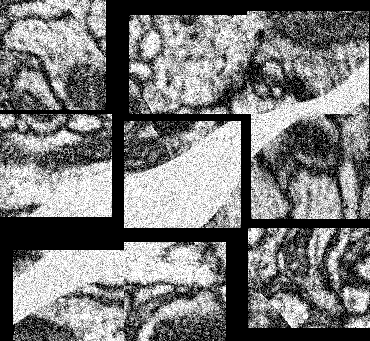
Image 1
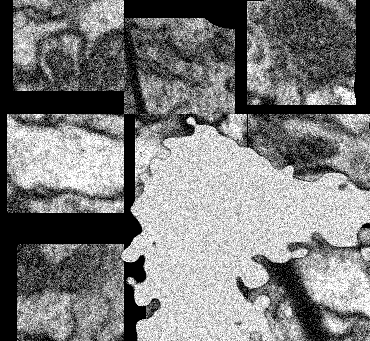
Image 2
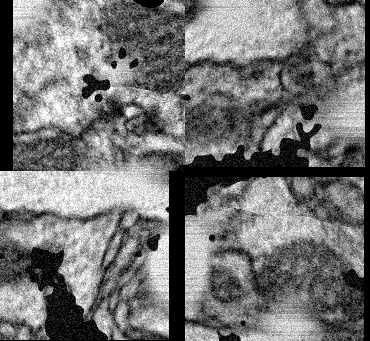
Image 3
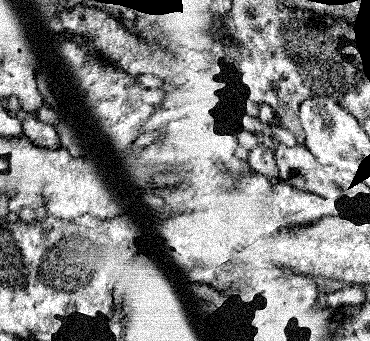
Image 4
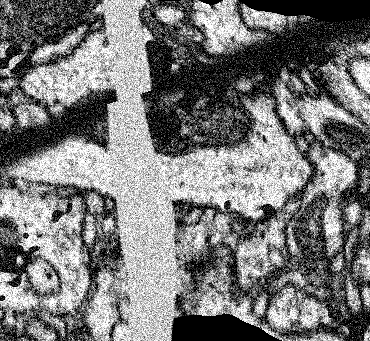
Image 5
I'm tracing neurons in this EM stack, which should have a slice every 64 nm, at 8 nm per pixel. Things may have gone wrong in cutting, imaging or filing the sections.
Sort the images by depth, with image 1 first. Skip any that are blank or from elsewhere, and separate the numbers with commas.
1, 5, 3, 2, 4

